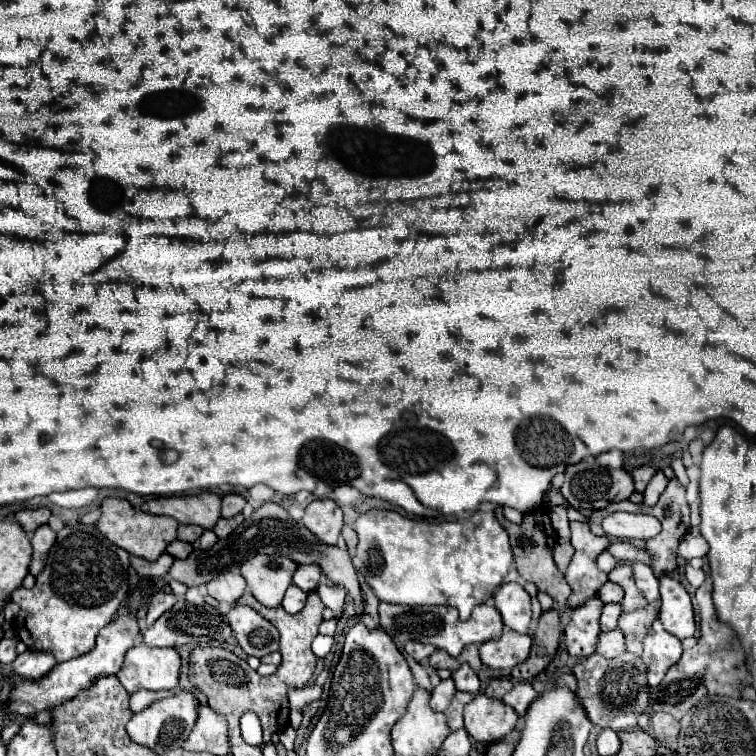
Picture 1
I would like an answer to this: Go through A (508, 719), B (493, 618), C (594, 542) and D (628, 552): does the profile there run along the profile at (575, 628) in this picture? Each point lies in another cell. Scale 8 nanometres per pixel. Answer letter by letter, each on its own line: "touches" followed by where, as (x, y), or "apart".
A: apart
B: apart
C: touches (585, 602)
D: apart

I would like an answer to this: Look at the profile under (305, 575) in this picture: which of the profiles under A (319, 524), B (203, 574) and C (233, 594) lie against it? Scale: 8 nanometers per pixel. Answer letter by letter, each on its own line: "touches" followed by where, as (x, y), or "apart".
A: apart
B: touches (313, 563)
C: apart

